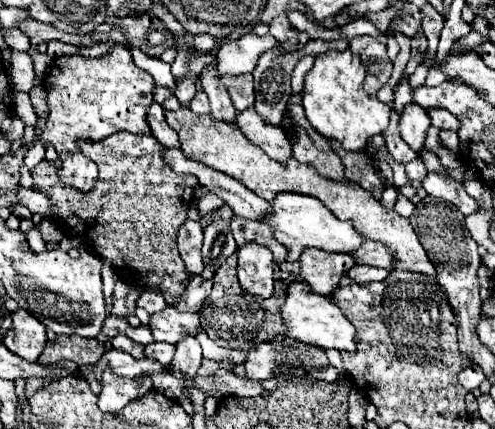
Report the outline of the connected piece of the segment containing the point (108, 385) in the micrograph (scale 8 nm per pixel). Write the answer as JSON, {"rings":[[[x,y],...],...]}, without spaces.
{"rings":[[[109,371],[103,375],[103,389],[99,393],[99,409],[105,413],[121,413],[123,407],[137,397],[143,397],[145,393],[153,391],[153,383],[149,377],[143,379],[125,379],[125,377],[115,377]]]}

